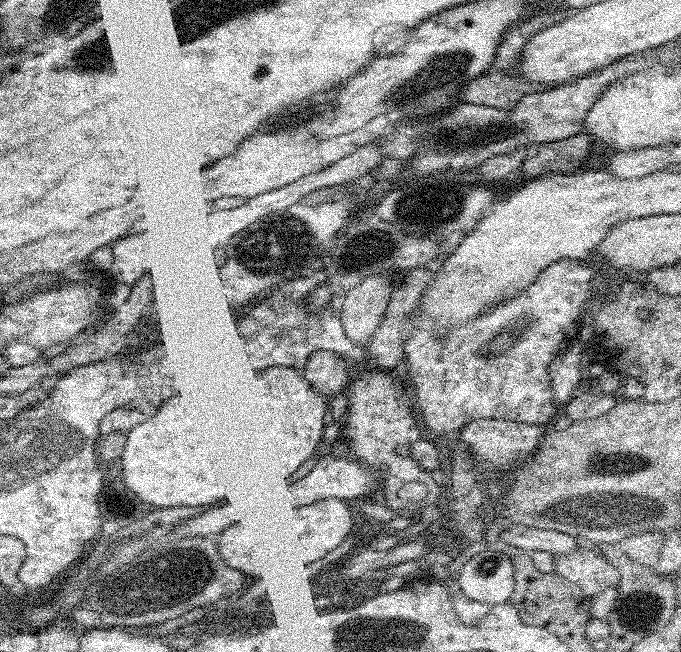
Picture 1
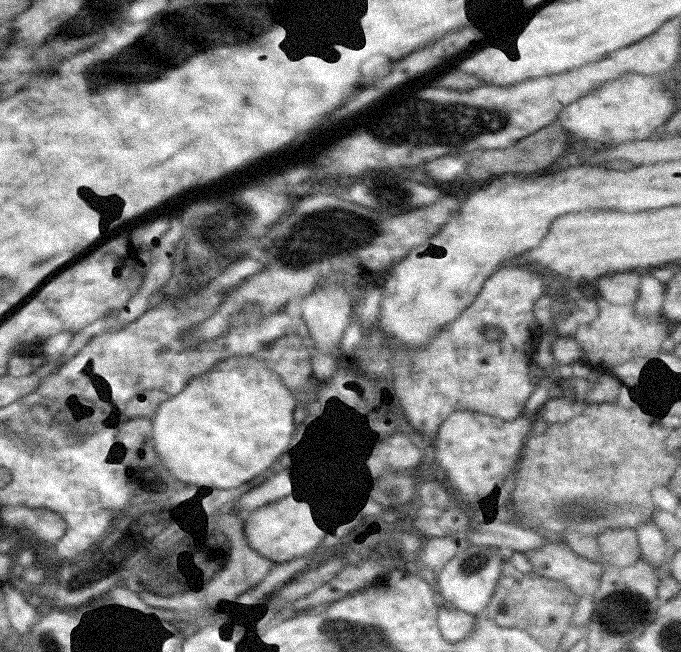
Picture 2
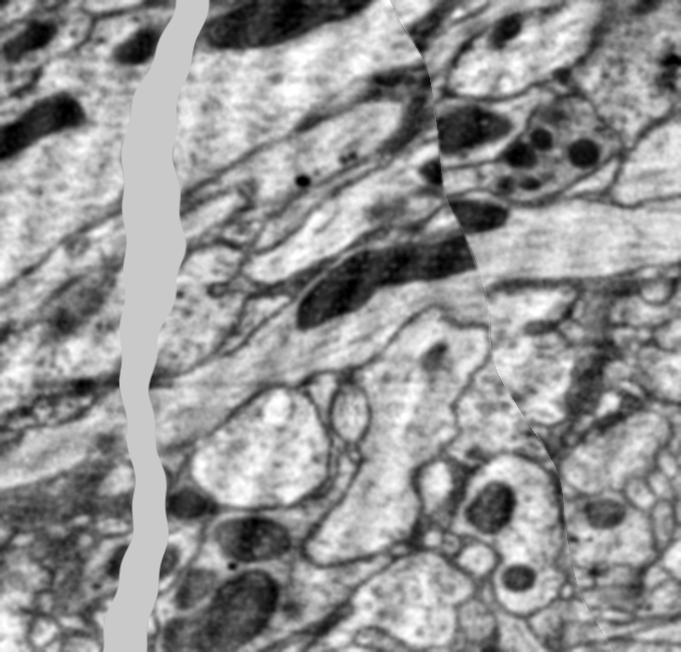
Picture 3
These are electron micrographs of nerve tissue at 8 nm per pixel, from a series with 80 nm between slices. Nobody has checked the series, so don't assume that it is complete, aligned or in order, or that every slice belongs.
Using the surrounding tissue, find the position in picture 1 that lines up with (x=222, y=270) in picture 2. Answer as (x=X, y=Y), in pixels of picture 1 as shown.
(x=267, y=284)

